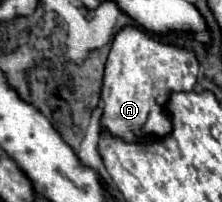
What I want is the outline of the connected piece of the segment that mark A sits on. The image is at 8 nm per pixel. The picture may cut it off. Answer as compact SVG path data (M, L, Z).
M124 26L112 40L102 80L102 118L100 124L114 136L134 142L142 136L164 136L170 122L164 104L170 92L190 92L196 84L200 62L196 54L178 44L160 42L140 26Z

